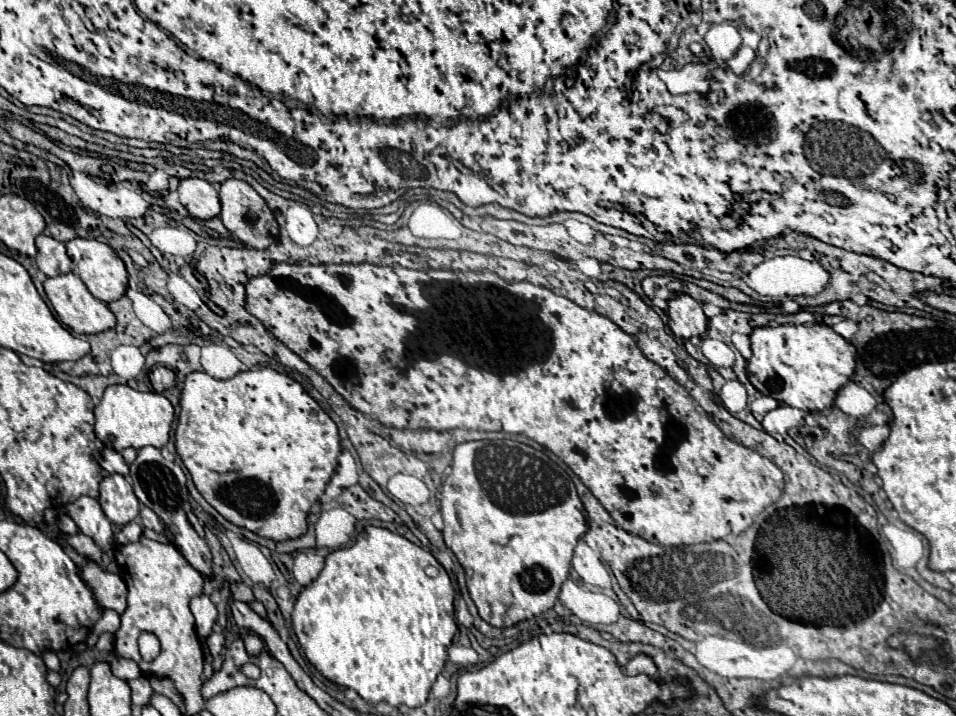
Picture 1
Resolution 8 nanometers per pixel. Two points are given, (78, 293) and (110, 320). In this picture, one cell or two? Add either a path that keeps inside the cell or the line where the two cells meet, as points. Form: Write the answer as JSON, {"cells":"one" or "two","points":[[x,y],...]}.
{"cells":"one","points":[[80,306],[102,324]]}

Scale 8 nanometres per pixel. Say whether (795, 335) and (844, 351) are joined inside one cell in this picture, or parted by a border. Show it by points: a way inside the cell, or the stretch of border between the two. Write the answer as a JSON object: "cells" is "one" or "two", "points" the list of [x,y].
{"cells":"one","points":[[830,336]]}

